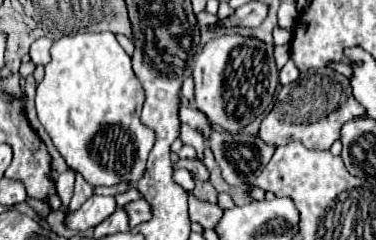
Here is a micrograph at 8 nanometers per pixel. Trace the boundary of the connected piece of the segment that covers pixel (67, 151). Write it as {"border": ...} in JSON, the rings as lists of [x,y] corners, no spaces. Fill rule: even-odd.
{"border":[[[73,34],[55,40],[51,62],[45,66],[45,78],[37,86],[37,116],[55,148],[71,170],[83,174],[91,186],[117,186],[121,182],[137,184],[147,170],[147,156],[155,144],[155,132],[141,122],[145,92],[137,80],[131,56],[121,48],[115,34]]]}

